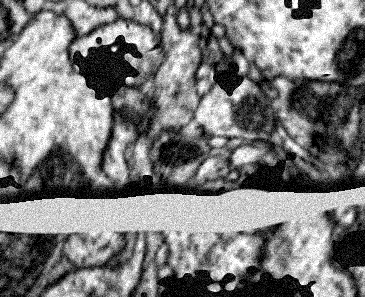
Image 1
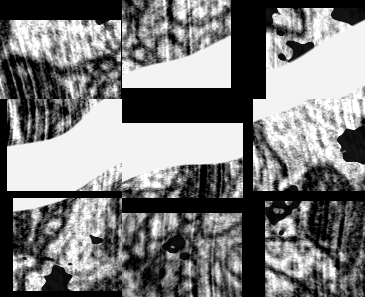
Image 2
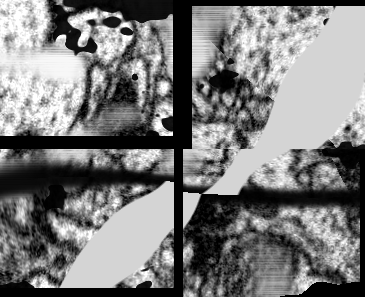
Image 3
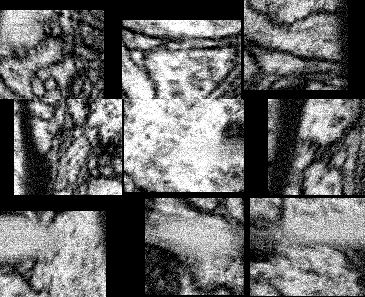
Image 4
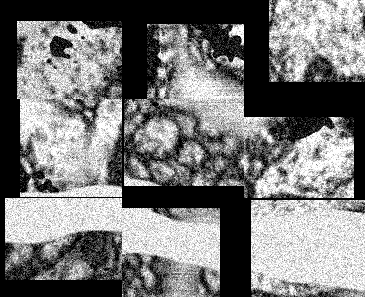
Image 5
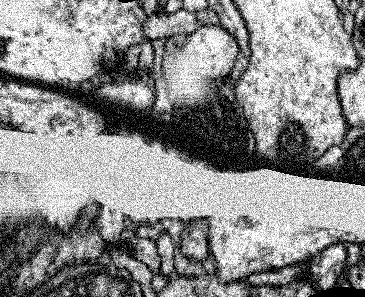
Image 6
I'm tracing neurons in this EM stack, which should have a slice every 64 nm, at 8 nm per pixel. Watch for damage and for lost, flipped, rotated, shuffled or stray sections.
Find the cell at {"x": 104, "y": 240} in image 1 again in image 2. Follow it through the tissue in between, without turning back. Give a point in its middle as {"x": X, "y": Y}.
{"x": 300, "y": 260}

